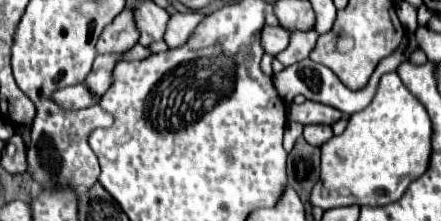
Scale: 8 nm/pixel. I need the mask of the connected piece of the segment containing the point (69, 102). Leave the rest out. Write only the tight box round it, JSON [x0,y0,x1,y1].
[52,84,96,110]

